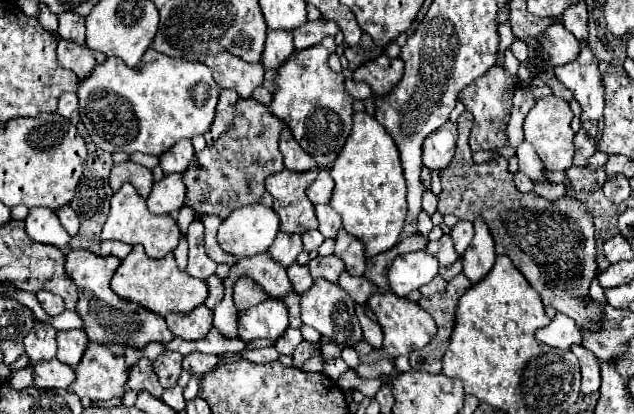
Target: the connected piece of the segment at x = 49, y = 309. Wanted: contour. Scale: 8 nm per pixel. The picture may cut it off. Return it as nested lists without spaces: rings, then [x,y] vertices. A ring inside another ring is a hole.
[[[40,291],[40,293],[36,293],[36,297],[38,297],[42,309],[46,311],[46,315],[56,317],[56,315],[60,315],[64,311],[64,303],[62,303],[62,299],[58,295],[52,295],[48,291]]]

